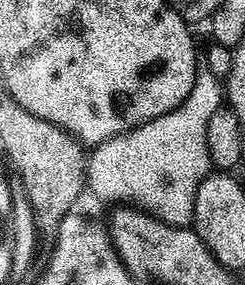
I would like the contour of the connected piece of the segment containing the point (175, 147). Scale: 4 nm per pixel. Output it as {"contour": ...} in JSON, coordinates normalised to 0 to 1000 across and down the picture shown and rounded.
{"contour":[[[849,246],[812,249],[784,330],[714,393],[380,523],[359,561],[363,656],[449,702],[535,702],[535,719],[698,800],[776,800],[800,681],[865,604],[849,428],[910,375],[910,284]]]}

